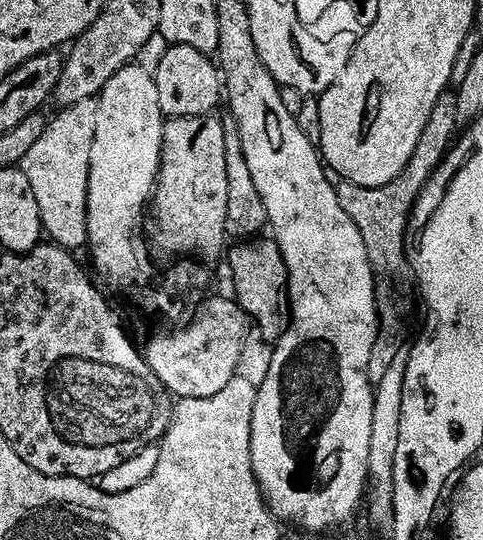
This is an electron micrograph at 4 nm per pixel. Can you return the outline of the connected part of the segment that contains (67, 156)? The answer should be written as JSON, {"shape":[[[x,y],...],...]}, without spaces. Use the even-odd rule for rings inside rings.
{"shape":[[[97,100],[76,103],[63,108],[55,121],[47,124],[44,135],[28,151],[20,168],[32,183],[32,195],[40,203],[40,215],[45,236],[55,245],[71,251],[87,248],[90,231],[86,219],[89,203],[92,145],[98,123]]]}

